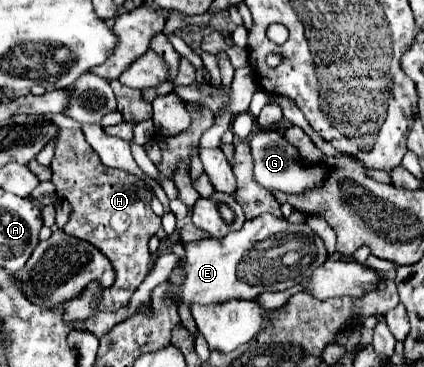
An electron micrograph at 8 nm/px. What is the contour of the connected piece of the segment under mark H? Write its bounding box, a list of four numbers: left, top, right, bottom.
[50,128,160,312]

